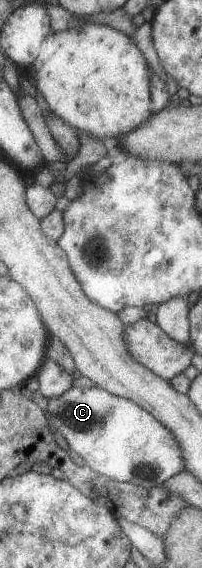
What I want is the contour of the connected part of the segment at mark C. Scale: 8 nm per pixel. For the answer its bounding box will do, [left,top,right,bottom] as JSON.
[46,386,184,488]

